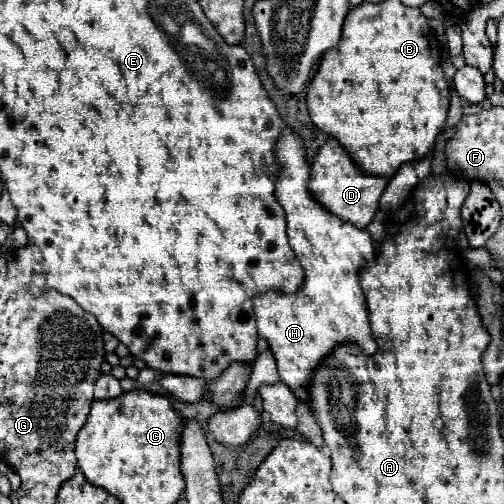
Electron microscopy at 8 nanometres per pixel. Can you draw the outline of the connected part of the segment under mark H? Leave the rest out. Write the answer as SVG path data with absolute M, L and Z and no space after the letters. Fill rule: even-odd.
M283 127L281 137L275 143L275 157L279 161L279 175L275 175L275 197L285 209L289 245L305 271L305 279L293 295L277 289L267 289L255 295L253 311L259 337L265 337L271 347L281 381L287 383L299 399L307 401L307 381L311 379L311 369L315 369L315 365L329 355L335 345L351 339L367 353L377 347L369 327L365 295L357 281L359 267L375 257L375 247L365 229L339 219L315 201L307 189L311 165L307 161L305 141L293 127Z

